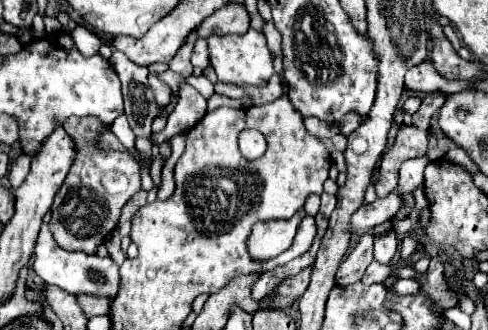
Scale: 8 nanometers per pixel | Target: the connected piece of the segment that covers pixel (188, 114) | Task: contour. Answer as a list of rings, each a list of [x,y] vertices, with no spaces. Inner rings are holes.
[[[188,83],[180,85],[180,99],[174,111],[168,117],[168,125],[164,131],[152,135],[152,145],[162,145],[164,141],[172,139],[178,133],[186,133],[192,129],[202,117],[206,115],[206,99],[192,89]]]

